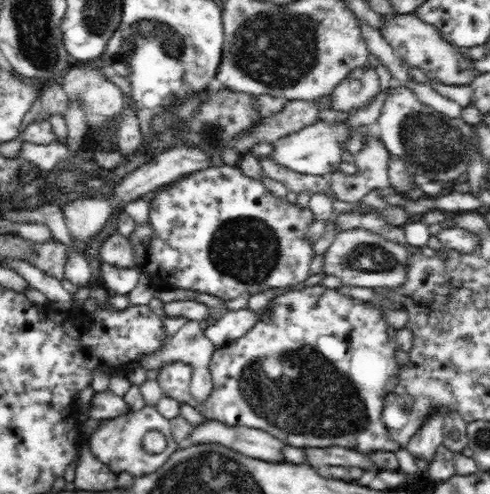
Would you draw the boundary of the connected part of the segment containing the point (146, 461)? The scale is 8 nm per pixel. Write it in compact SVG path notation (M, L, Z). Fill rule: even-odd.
M146 405L140 410L130 411L129 413L118 415L111 419L99 421L99 425L89 436L87 443L91 453L100 461L110 468L111 472L119 475L121 472L128 472L134 478L140 478L144 474L150 474L162 466L166 459L180 444L173 437L170 421L164 418L155 406ZM148 432L161 432L166 439L166 448L160 454L150 454L144 449L142 440L144 434Z

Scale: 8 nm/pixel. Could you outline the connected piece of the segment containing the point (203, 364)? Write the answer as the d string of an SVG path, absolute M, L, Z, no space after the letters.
M187 319L186 323L174 335L170 335L168 340L164 340L162 348L155 350L153 353L144 353L138 366L146 370L160 368L173 361L179 361L183 364L188 364L193 368L193 385L192 396L196 402L201 403L210 396L212 392L213 382L209 371L209 365L212 360L212 353L214 352L212 342L206 339L204 332L198 321Z

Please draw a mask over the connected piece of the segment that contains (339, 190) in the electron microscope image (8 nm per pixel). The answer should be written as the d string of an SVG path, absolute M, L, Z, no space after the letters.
M371 136L364 146L358 146L354 164L358 170L352 175L335 172L330 179L331 195L344 202L356 202L370 190L387 191L390 153L380 138Z

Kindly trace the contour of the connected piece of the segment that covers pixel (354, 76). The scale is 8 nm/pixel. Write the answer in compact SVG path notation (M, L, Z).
M369 64L351 70L346 78L334 88L329 98L329 109L338 112L349 112L352 108L365 106L380 90L378 74Z

